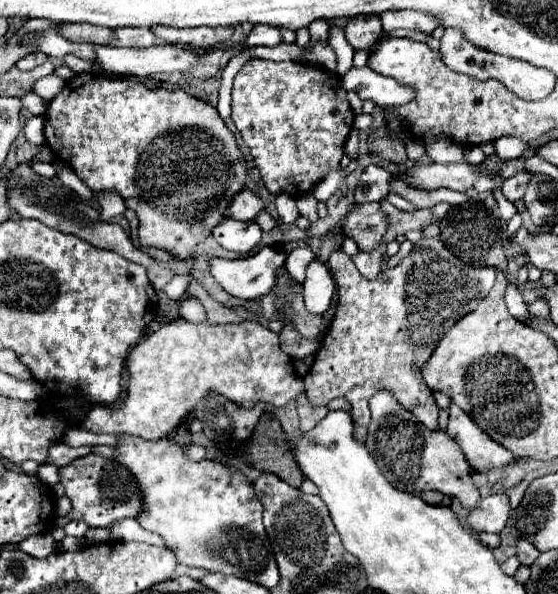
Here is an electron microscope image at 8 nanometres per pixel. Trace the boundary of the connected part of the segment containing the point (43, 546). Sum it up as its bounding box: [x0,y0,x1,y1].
[21,533,57,557]

